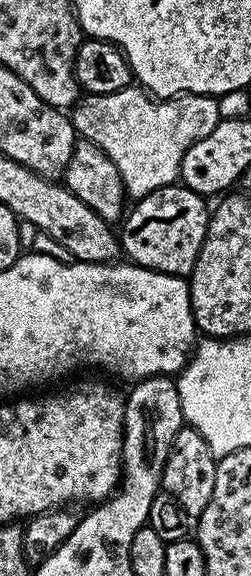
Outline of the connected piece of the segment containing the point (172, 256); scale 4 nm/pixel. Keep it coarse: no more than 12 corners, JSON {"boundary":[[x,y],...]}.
{"boundary":[[177,182],[141,196],[118,232],[142,268],[191,277],[205,197]]}

